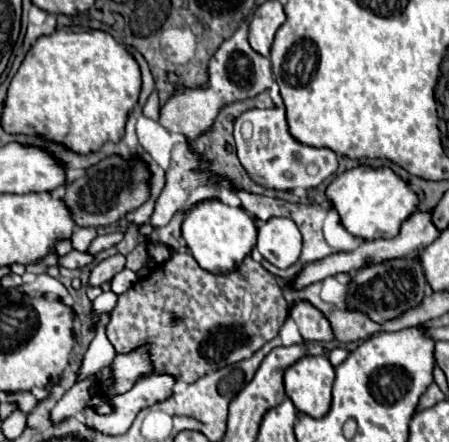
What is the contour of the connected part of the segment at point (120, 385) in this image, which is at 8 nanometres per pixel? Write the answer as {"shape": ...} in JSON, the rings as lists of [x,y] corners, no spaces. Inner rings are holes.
{"shape":[[[136,349],[128,355],[116,355],[114,363],[114,387],[112,389],[102,389],[104,395],[112,393],[124,393],[128,391],[140,377],[146,377],[152,373],[152,365],[148,359],[148,349]]]}

